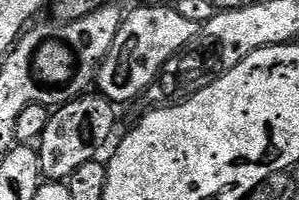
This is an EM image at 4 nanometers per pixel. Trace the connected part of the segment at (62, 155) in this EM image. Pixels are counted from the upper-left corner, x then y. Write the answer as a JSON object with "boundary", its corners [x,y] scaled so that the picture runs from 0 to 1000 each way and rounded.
{"boundary":[[[294,460],[214,510],[201,550],[161,585],[151,660],[124,700],[130,840],[147,895],[174,910],[231,900],[271,820],[321,805],[331,745],[371,690],[385,650],[388,535],[328,460]]]}

